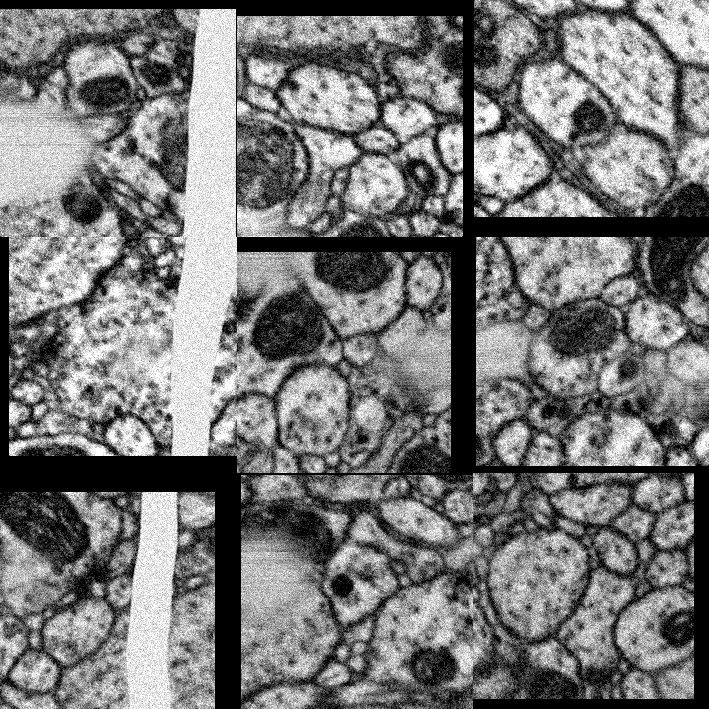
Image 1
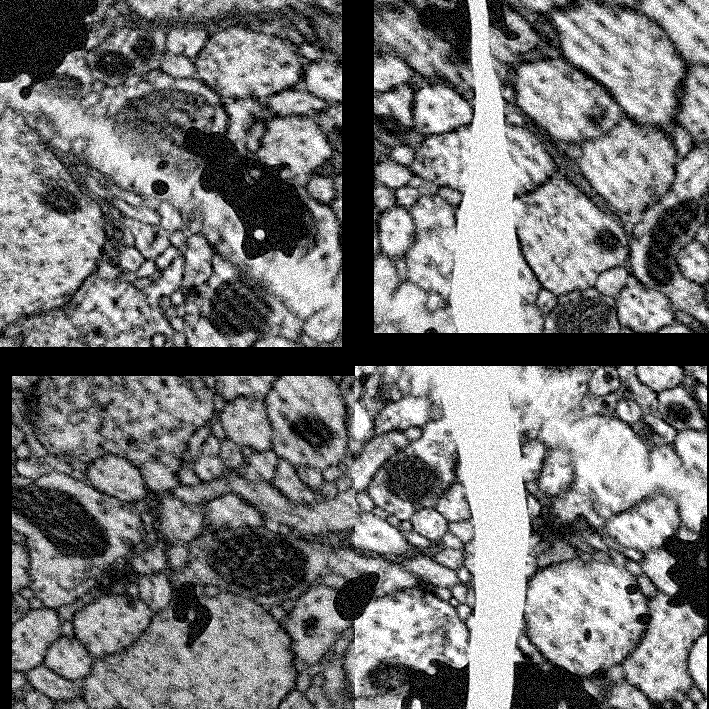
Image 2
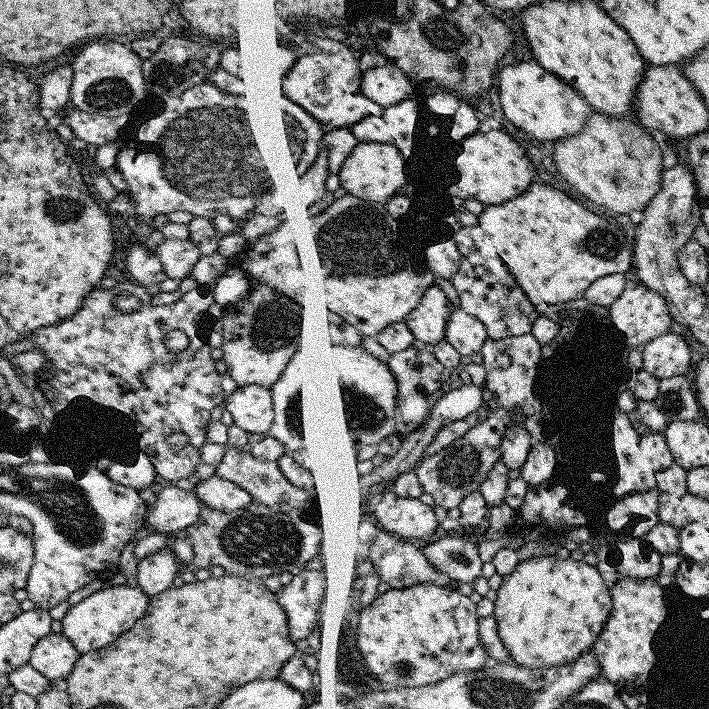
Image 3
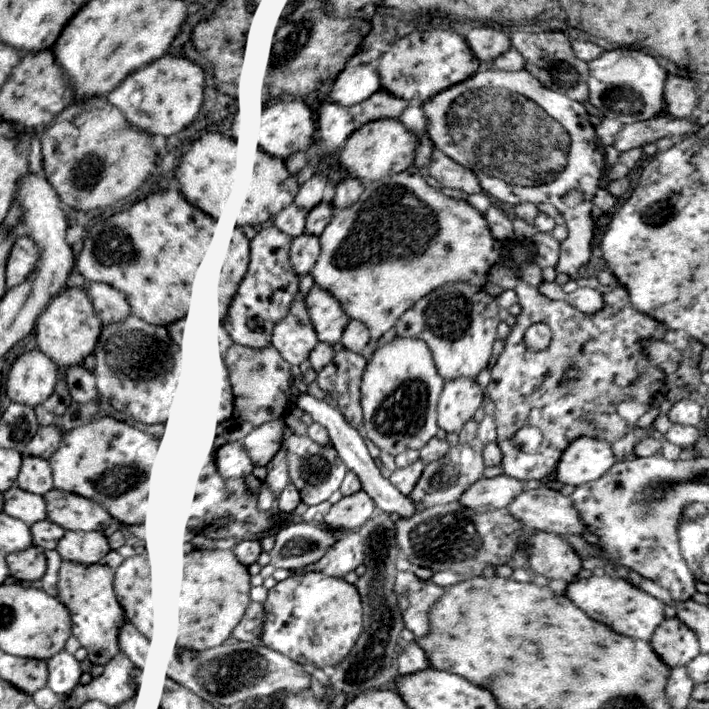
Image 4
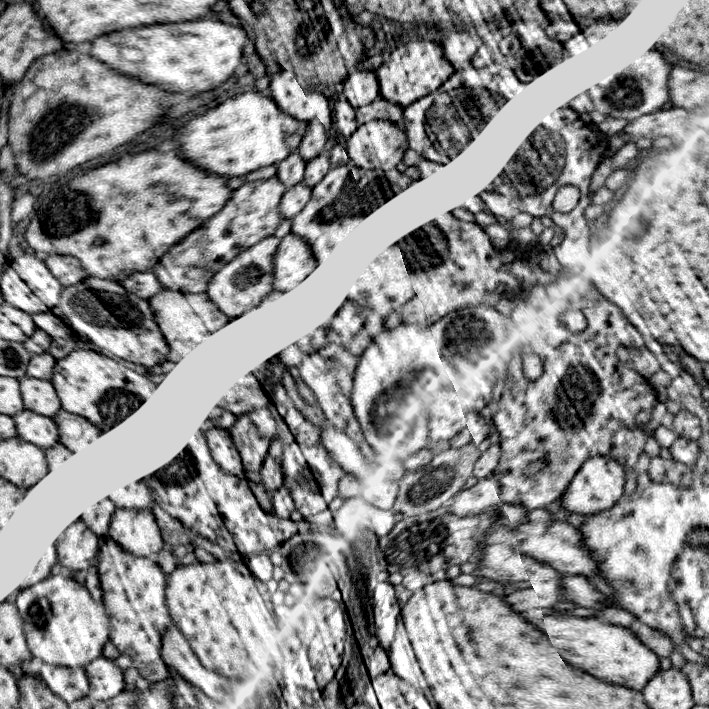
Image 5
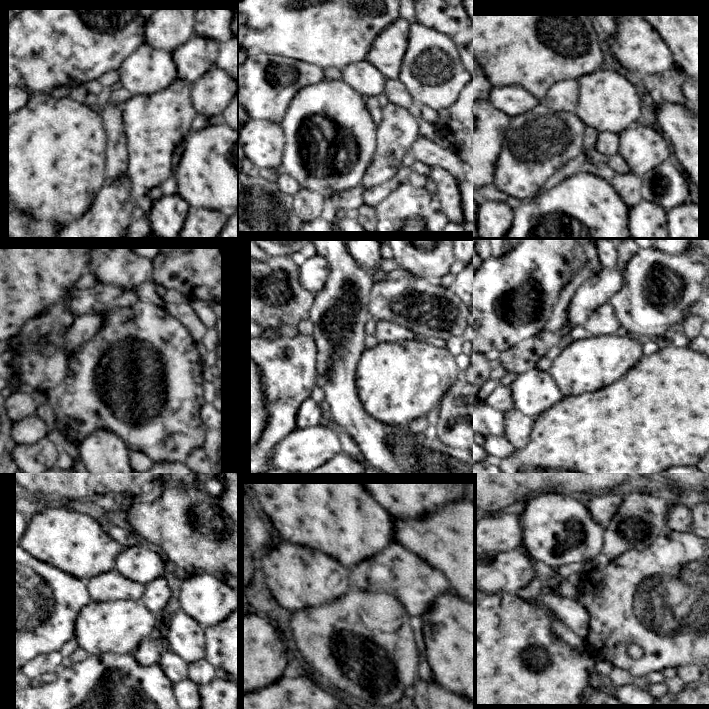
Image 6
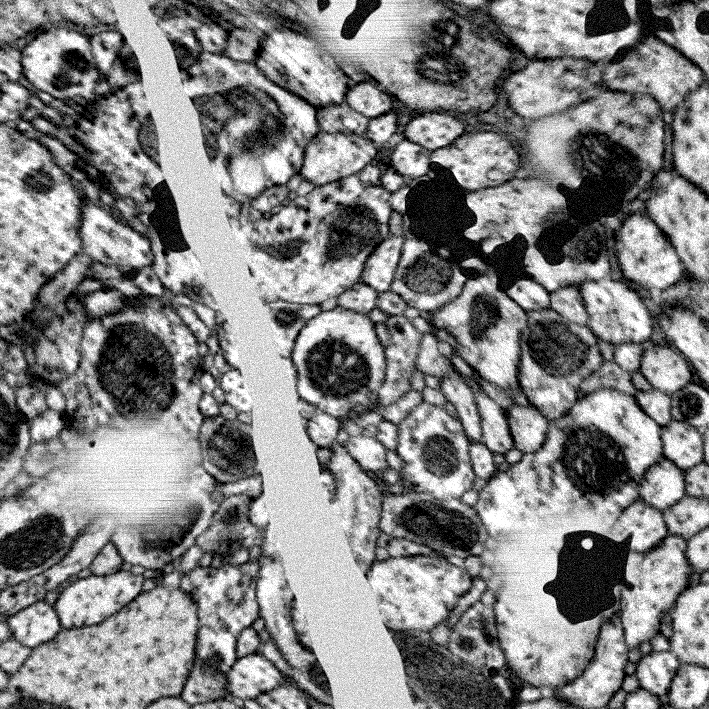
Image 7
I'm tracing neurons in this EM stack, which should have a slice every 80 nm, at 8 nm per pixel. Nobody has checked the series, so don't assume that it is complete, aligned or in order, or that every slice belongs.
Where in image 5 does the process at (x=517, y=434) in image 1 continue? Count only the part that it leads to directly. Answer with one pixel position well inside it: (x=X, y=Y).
(x=249, y=440)

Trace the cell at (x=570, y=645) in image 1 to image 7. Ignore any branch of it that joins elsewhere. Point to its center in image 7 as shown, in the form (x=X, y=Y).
(x=649, y=582)

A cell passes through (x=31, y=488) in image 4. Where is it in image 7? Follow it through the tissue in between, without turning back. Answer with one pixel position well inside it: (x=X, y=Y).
(x=682, y=443)

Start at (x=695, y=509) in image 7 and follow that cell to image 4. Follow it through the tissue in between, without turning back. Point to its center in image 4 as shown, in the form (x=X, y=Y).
(x=47, y=534)

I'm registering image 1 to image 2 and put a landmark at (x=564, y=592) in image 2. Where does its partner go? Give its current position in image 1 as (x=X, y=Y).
(x=519, y=565)

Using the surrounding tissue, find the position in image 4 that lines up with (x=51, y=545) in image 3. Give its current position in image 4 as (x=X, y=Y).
(x=666, y=538)

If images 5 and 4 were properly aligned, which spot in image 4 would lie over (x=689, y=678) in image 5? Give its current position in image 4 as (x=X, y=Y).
(x=693, y=623)

